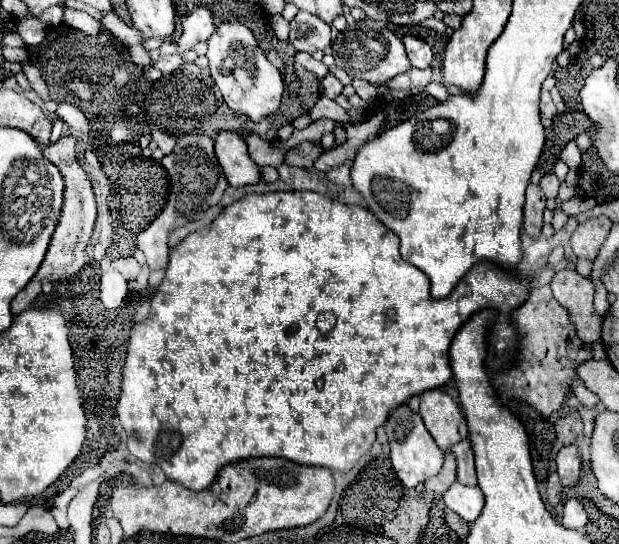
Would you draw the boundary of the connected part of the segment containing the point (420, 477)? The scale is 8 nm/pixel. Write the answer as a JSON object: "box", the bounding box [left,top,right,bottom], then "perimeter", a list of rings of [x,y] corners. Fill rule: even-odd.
{"box":[385,404,445,488],"perimeter":[[[407,404],[399,406],[387,420],[385,424],[387,436],[389,436],[389,444],[391,444],[391,462],[393,462],[393,470],[399,476],[399,480],[407,486],[407,488],[415,488],[417,484],[425,482],[431,476],[437,476],[439,470],[443,468],[443,456],[445,452],[435,444],[433,436],[429,436],[423,420],[419,414],[411,412]]]}

